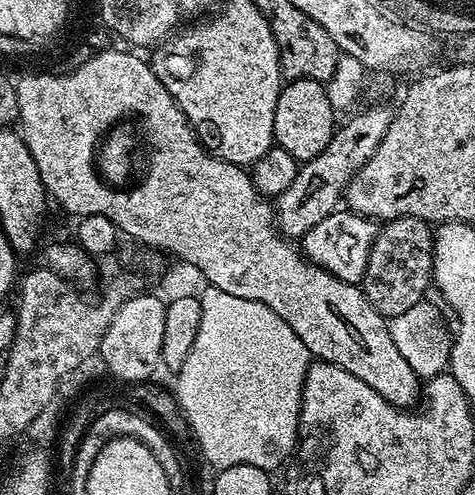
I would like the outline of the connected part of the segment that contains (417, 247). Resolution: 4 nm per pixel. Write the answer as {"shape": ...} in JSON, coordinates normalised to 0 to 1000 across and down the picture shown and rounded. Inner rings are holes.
{"shape":[[[836,438],[798,461],[758,582],[804,640],[819,644],[846,636],[895,602],[891,590],[903,586],[912,566],[912,499],[912,465],[903,448],[882,438]]]}

